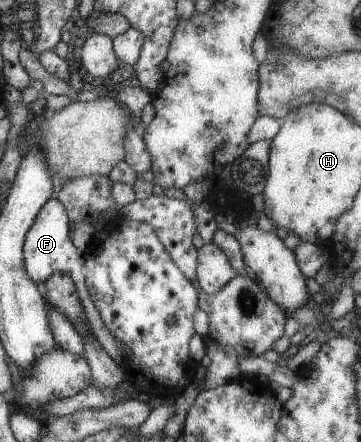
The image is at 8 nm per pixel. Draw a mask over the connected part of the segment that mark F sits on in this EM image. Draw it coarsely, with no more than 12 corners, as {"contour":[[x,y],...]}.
{"contour":[[58,200],[36,214],[22,246],[30,282],[66,274],[76,288],[89,332],[119,365],[110,335],[84,284],[83,252],[68,238]]}

